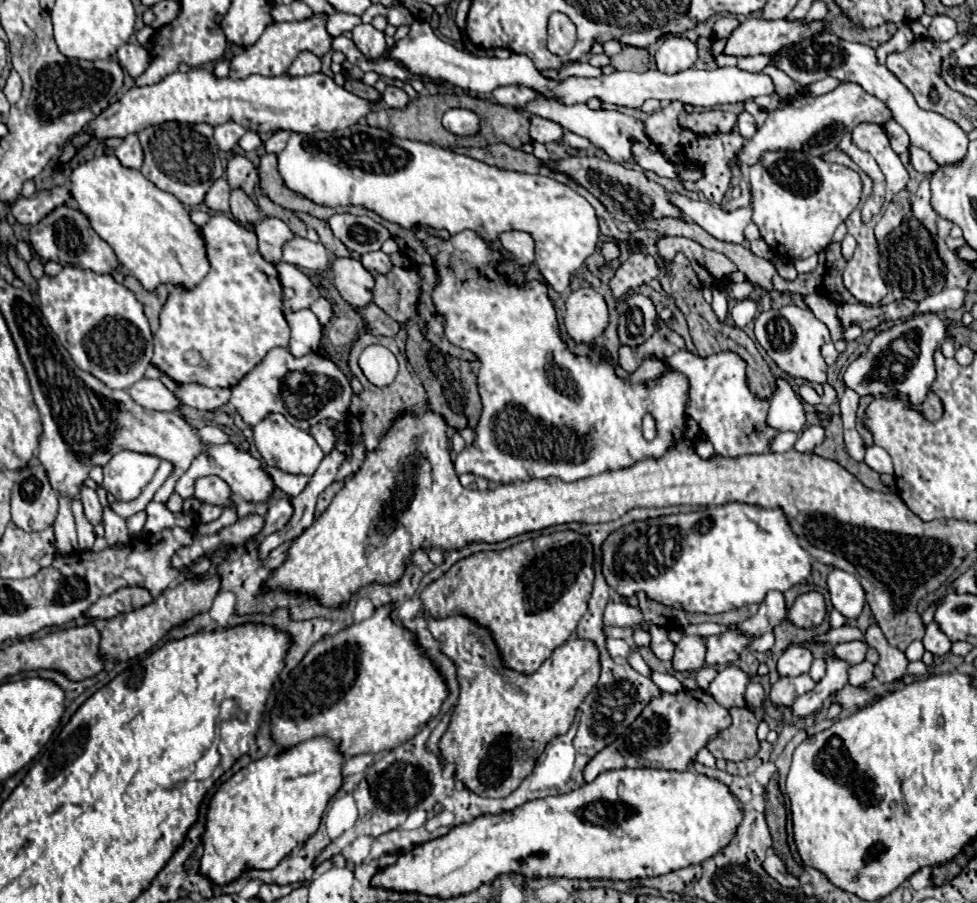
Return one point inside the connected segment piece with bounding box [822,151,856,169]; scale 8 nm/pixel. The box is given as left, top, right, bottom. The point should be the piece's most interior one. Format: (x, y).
(836, 156)

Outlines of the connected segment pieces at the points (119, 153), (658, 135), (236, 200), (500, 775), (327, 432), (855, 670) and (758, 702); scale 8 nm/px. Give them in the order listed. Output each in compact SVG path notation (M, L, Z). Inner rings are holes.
M128 135L124 137L122 145L118 145L114 149L114 155L118 157L118 161L124 165L124 167L130 167L130 169L140 169L142 167L142 147L140 147L140 141L136 135Z
M672 101L670 105L662 107L660 111L652 113L648 119L646 119L646 133L648 137L660 145L662 153L672 161L672 163L690 163L690 165L698 165L702 167L704 171L704 177L696 183L684 183L684 187L694 187L696 191L702 191L704 197L710 201L710 203L720 204L728 185L730 185L730 179L732 179L732 169L728 165L728 161L738 153L740 145L744 143L744 138L739 134L737 130L733 130L729 133L720 133L720 135L698 135L694 131L688 131L688 129L682 129L676 121L678 113L682 111L682 103L680 101Z
M242 189L232 191L230 209L232 209L232 217L244 227L254 227L264 219L262 213L258 211L258 207L252 203L252 199Z
M428 617L426 627L432 633L432 637L440 643L444 655L450 657L456 665L456 679L460 685L460 697L452 711L450 725L438 743L440 761L454 763L454 777L480 797L508 797L524 781L524 777L532 773L536 757L540 757L546 743L550 743L558 735L564 735L570 729L578 705L592 691L600 677L598 649L592 641L574 637L554 651L554 663L542 663L540 671L532 675L522 675L502 665L500 651L492 641L490 631L476 625L472 619L446 617L436 621Z
M324 421L312 427L312 437L314 437L316 443L322 447L324 453L330 453L330 451L336 447L336 443L338 443L338 437L334 435L334 431L332 431Z
M866 659L862 663L858 663L858 665L852 665L848 669L848 683L854 685L854 687L860 687L860 685L868 683L874 677L872 671L874 671L874 665L870 661L866 661Z
M750 683L746 689L746 701L750 705L750 709L754 709L760 715L760 707L764 703L764 689L758 683Z

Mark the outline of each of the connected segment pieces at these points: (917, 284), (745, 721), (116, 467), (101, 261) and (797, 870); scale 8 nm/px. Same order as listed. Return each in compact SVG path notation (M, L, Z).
M908 219L900 227L900 235L894 231L886 237L886 241L880 243L880 271L882 271L882 279L888 283L890 301L902 297L922 301L944 289L946 267L936 253L936 245L930 239L930 233L914 219Z
M730 709L730 715L732 725L708 743L708 751L716 759L726 761L744 761L754 757L760 749L760 743L756 739L758 719L746 709Z
M134 451L116 453L104 467L104 489L118 501L132 501L150 483L160 465L158 457Z
M56 207L48 217L44 217L38 225L30 229L30 243L34 251L46 259L46 261L56 261L60 265L72 265L80 269L90 269L94 273L114 273L118 269L118 259L112 251L112 247L98 235L94 233L88 217L80 213L74 207Z
M774 775L766 787L766 821L768 821L770 833L772 833L774 853L784 861L786 869L794 877L800 877L802 867L790 855L790 849L786 843L786 809L784 809L784 797L778 791L778 775Z

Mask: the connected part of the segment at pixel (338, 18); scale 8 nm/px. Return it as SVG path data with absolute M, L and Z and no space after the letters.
M334 13L328 17L328 33L342 35L346 31L352 31L356 25L360 23L360 17L356 15L348 15L348 13Z

